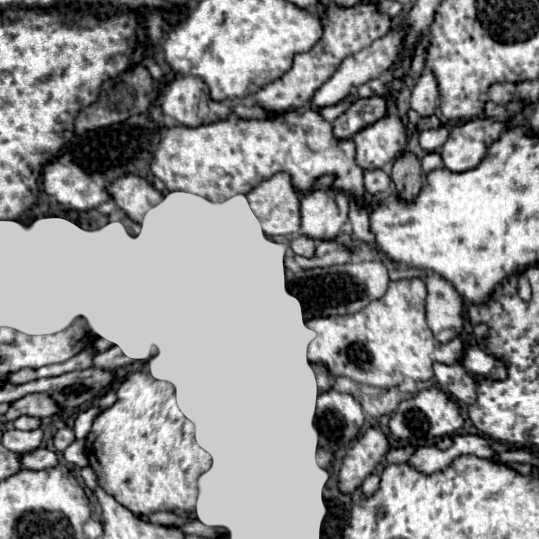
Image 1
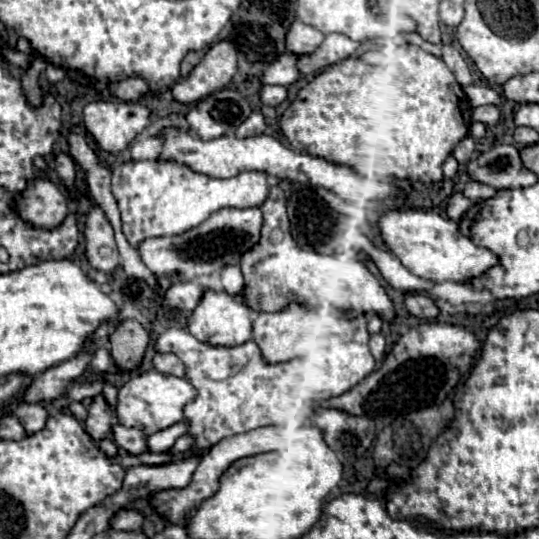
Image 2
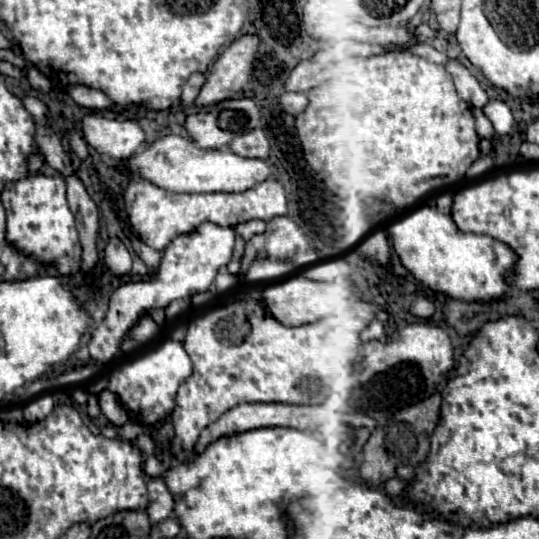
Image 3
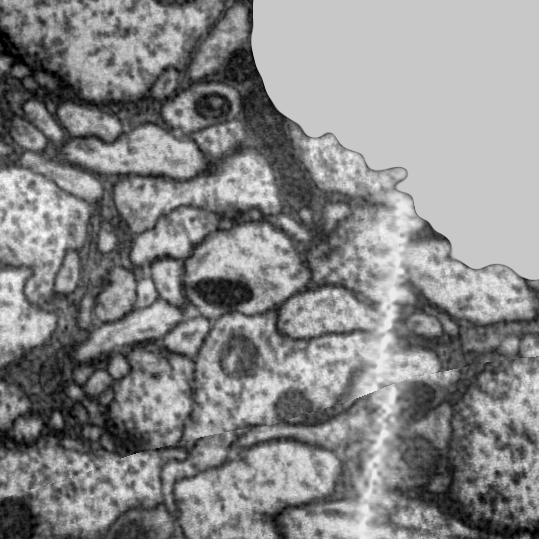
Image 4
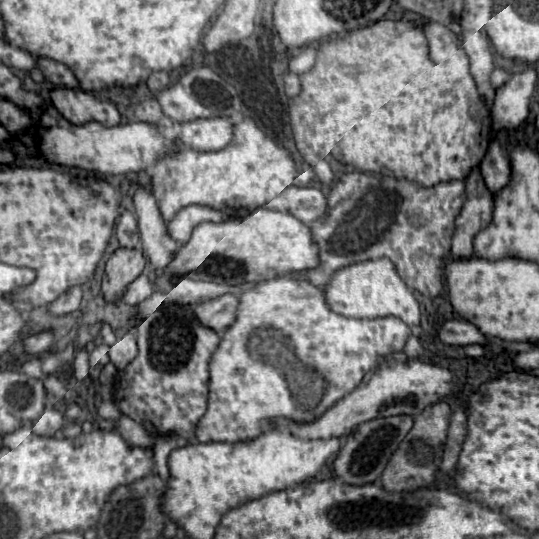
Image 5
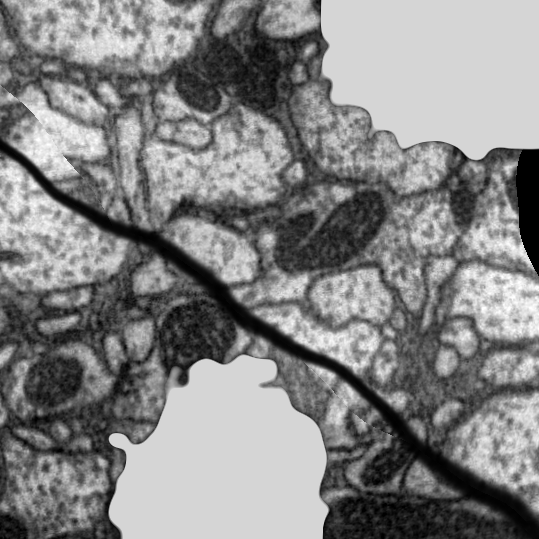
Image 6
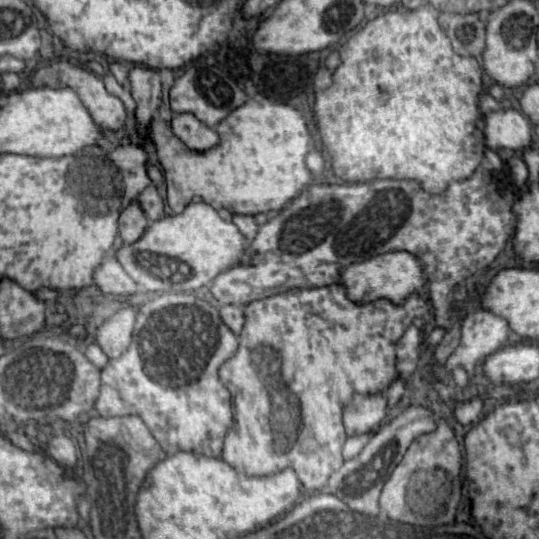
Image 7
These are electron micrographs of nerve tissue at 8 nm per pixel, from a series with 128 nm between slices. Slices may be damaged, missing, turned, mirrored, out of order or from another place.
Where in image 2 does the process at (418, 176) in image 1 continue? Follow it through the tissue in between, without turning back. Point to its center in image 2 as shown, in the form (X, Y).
(129, 342)

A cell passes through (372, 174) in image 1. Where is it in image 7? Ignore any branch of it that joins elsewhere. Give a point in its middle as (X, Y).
(232, 315)

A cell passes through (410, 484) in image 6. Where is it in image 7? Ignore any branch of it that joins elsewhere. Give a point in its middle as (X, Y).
(416, 498)

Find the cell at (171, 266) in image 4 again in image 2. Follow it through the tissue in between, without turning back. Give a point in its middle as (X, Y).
(222, 321)

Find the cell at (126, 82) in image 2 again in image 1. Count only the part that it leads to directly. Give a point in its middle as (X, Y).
(402, 454)

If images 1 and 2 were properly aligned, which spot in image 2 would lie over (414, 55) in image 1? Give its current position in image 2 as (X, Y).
(101, 482)

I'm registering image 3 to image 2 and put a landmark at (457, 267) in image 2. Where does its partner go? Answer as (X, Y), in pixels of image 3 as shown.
(444, 260)

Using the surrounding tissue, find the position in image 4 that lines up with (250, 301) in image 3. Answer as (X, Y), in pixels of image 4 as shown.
(247, 324)

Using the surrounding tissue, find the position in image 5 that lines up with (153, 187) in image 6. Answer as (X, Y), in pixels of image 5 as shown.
(168, 190)

